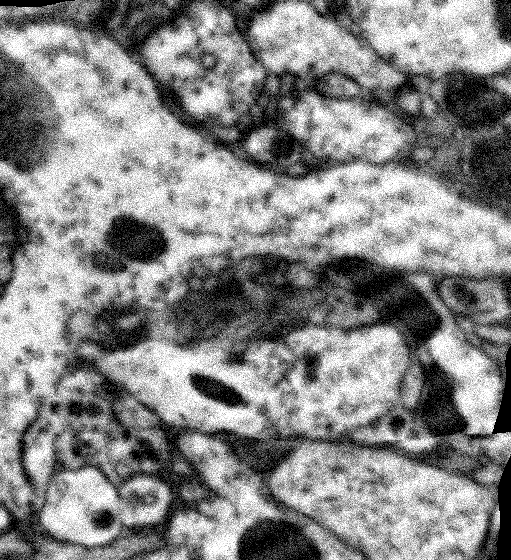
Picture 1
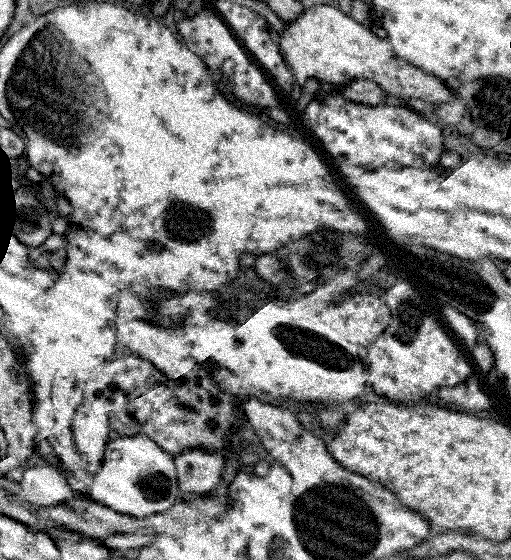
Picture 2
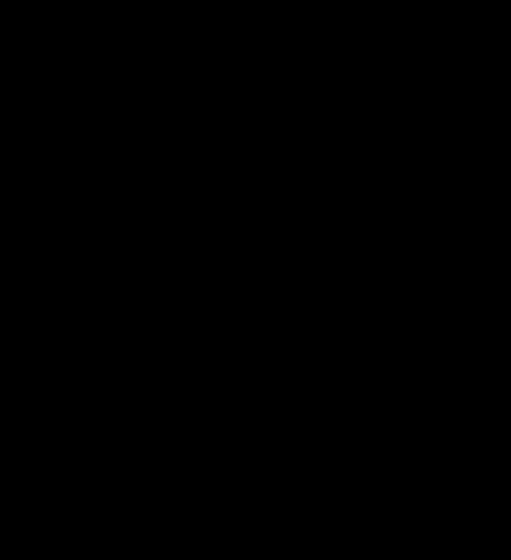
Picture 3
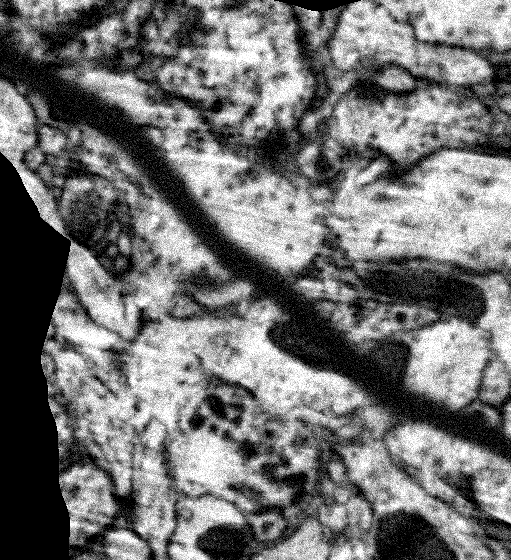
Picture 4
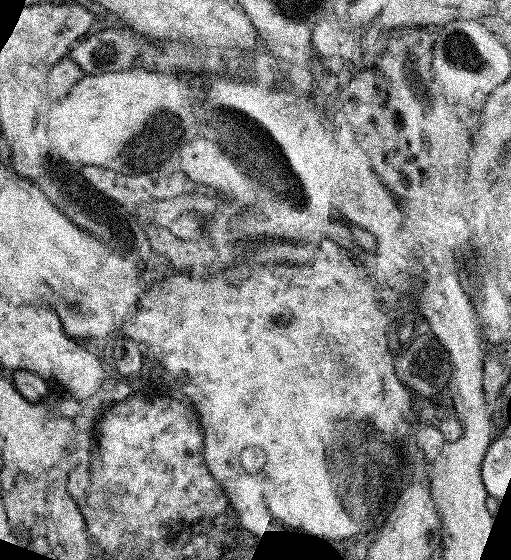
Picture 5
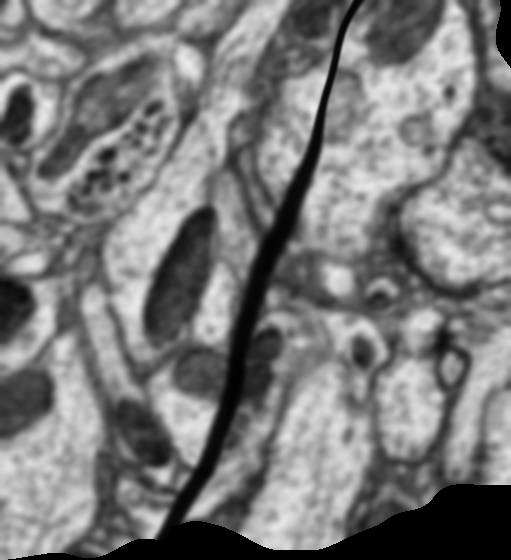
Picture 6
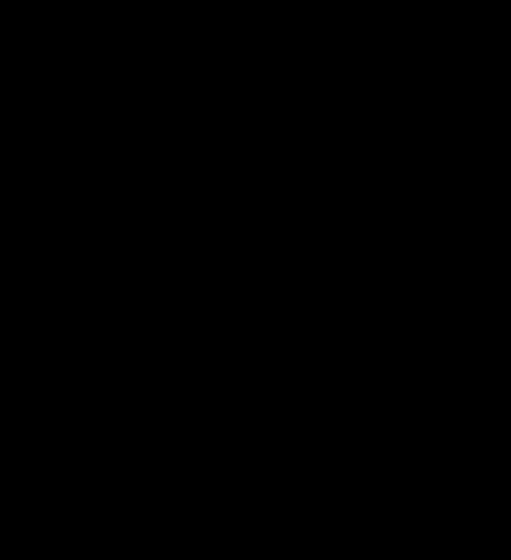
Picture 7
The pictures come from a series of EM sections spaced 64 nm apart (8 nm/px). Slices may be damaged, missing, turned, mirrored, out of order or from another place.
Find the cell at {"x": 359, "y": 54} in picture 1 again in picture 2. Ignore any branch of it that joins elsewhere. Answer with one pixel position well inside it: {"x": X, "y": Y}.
{"x": 323, "y": 44}

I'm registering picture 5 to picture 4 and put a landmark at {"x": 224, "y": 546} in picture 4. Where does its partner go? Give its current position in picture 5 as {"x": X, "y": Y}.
{"x": 459, "y": 48}

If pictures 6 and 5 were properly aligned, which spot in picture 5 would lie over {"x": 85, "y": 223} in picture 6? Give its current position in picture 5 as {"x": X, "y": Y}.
{"x": 339, "y": 96}

